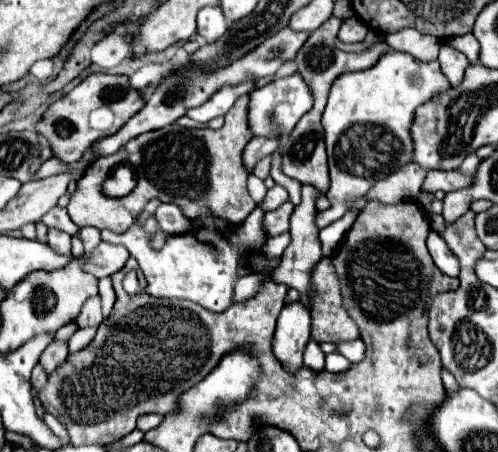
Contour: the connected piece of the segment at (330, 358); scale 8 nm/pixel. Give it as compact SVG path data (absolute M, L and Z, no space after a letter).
M334 352L334 354L328 354L328 356L326 356L326 370L328 370L328 372L342 374L342 372L346 372L348 368L350 368L350 362L348 362L342 354Z

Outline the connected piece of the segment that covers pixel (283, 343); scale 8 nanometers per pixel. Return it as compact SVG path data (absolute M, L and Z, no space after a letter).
M294 302L282 308L276 332L272 338L274 356L282 360L282 366L294 368L302 366L302 354L310 340L310 312L304 308L304 304Z

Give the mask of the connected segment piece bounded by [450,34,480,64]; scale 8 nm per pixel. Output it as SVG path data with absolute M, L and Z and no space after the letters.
M472 34L456 36L456 38L450 40L450 44L452 44L456 50L460 50L462 54L466 54L466 58L468 58L472 64L474 64L474 62L478 60L478 56L480 56L480 44L478 44L478 40L476 40Z

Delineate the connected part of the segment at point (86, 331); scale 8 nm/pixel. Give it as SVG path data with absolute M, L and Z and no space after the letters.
M78 328L70 338L70 352L82 350L86 344L90 344L94 334L96 334L96 328Z

